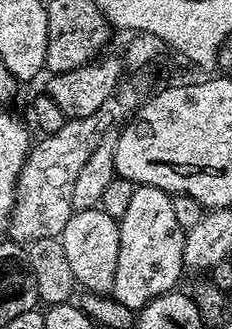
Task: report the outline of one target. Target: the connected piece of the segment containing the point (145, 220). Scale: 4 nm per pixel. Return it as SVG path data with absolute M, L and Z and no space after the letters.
M135 187L128 211L122 215L120 230L120 258L116 262L116 282L113 297L124 306L141 310L149 300L179 287L178 279L184 273L182 255L186 232L176 222L172 210L171 193L159 188Z

